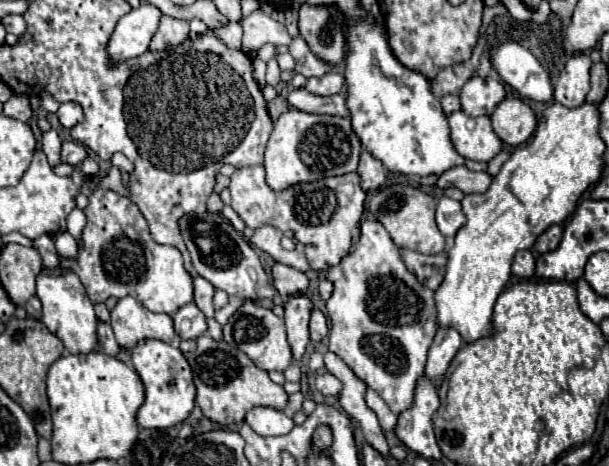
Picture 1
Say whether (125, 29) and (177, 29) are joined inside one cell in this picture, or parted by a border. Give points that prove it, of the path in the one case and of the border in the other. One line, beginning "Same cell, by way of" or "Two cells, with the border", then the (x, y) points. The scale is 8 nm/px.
Two cells, with the border (148, 51), (150, 42), (152, 41), (154, 34), (156, 34), (156, 32), (158, 31), (158, 26), (163, 15)

